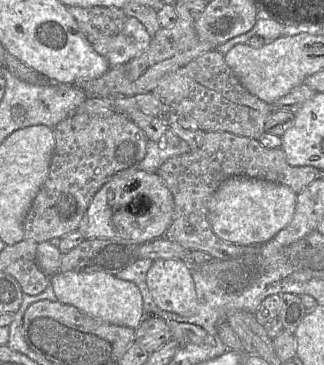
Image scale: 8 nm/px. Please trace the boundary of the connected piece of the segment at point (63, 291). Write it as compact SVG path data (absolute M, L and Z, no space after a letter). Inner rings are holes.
M57 272L50 277L50 285L58 302L72 305L108 324L136 329L144 318L143 301L138 287L133 282L120 280L105 272Z

